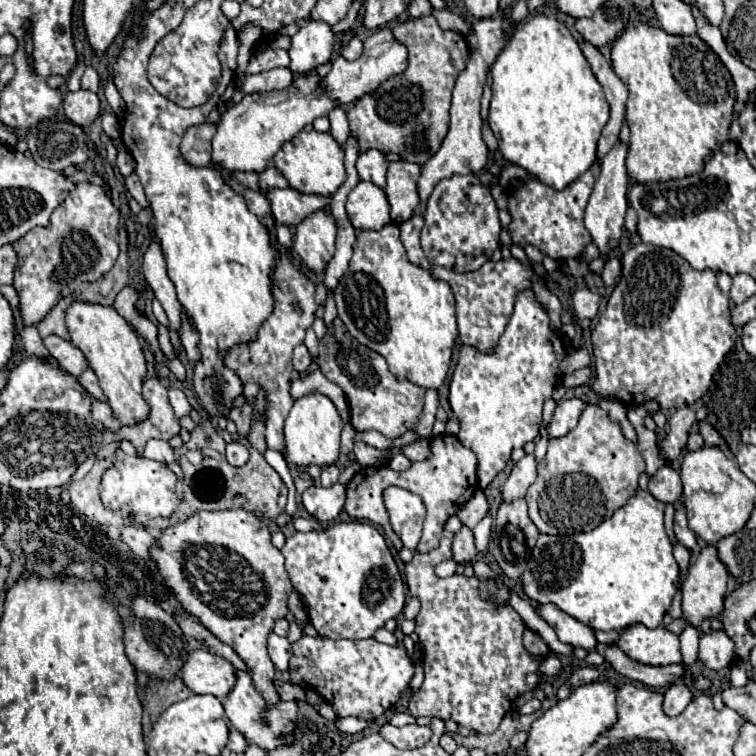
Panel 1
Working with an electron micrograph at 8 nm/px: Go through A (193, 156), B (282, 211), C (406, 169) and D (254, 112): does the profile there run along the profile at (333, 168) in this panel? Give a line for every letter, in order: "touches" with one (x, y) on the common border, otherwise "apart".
A: apart
B: touches (308, 193)
C: apart
D: touches (284, 143)

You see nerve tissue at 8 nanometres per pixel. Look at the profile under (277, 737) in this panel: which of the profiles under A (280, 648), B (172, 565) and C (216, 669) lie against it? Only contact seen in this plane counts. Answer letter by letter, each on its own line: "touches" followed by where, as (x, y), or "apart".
A: apart
B: touches (260, 692)
C: touches (233, 686)

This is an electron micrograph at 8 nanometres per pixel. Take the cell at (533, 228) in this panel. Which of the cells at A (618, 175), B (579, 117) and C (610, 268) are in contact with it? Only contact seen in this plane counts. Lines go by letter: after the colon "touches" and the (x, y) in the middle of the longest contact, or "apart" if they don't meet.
A: touches (587, 204)
B: touches (566, 185)
C: apart

